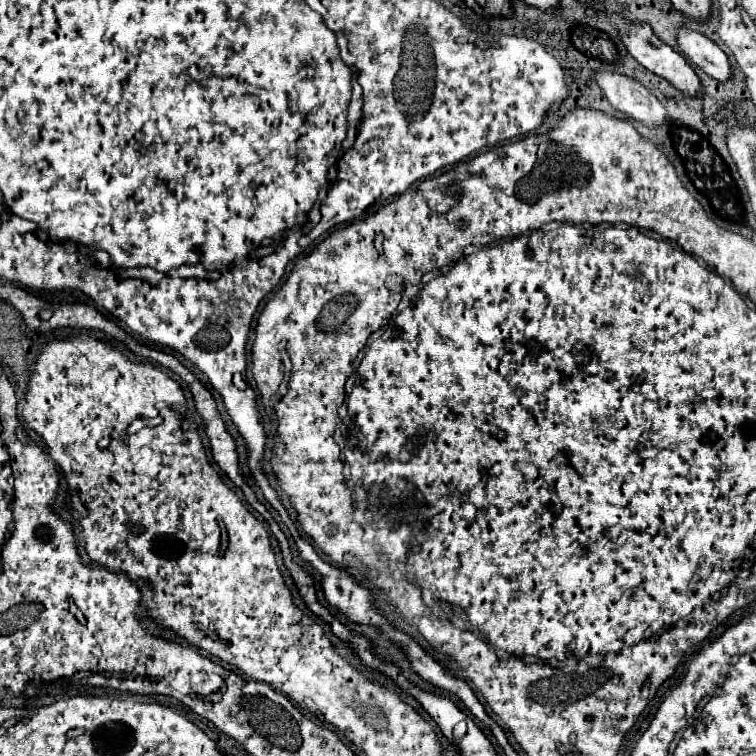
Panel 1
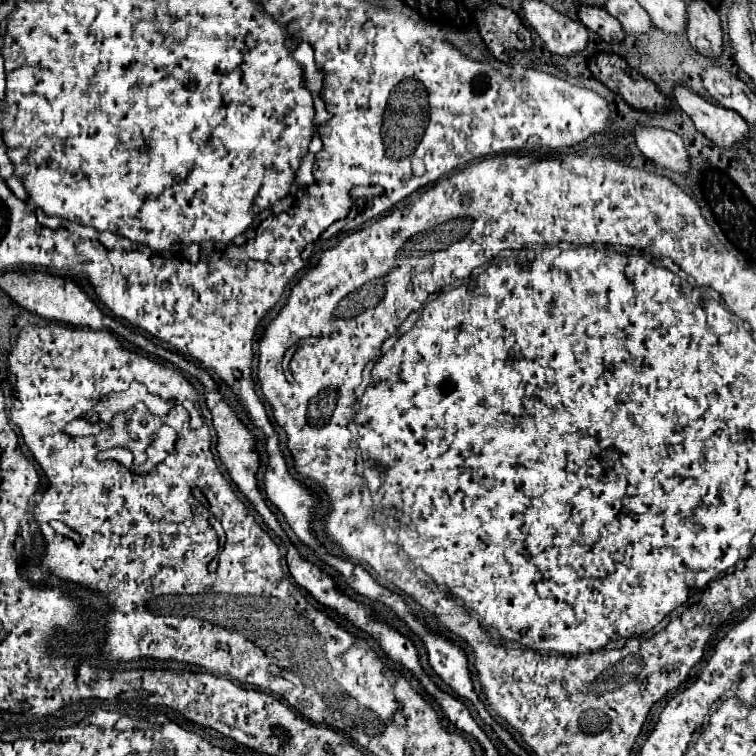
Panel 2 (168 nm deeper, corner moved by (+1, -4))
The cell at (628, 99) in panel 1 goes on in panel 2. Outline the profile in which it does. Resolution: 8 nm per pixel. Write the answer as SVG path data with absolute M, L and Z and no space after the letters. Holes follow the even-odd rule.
M639 124L639 126L633 126L633 136L643 156L647 156L649 160L657 162L663 168L687 172L689 168L687 150L679 134L659 128L659 126Z

